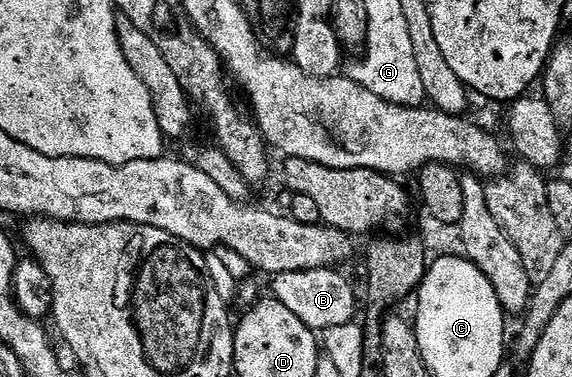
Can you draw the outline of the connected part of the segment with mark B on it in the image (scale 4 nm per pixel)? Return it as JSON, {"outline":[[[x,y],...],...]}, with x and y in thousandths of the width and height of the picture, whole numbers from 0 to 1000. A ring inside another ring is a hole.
{"outline":[[[577,708],[493,724],[474,743],[474,780],[493,798],[493,809],[500,809],[500,820],[519,836],[521,851],[528,851],[544,878],[565,883],[584,862],[605,862],[624,844],[622,772],[614,745],[594,724]]]}

